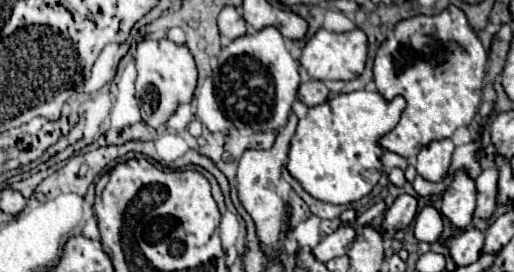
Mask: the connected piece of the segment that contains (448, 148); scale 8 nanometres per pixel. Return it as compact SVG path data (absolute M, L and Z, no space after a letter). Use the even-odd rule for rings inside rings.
M449 138L431 142L417 154L417 174L429 182L439 182L443 174L449 170L453 150L455 144Z

